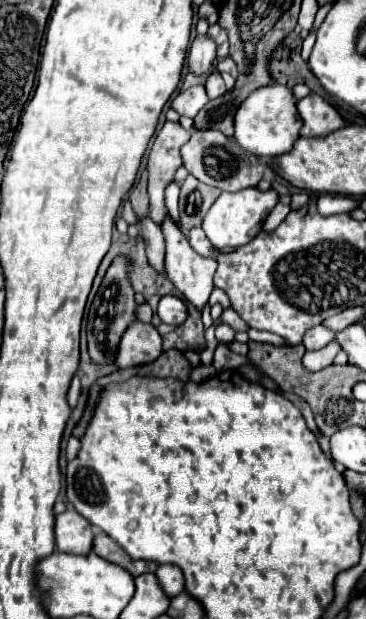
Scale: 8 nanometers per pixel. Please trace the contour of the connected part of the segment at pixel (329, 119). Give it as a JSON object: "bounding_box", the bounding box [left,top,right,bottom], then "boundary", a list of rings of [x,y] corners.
{"bounding_box":[296,94,346,138],"boundary":[[[310,94],[302,100],[298,100],[296,106],[304,120],[300,136],[306,136],[306,138],[328,136],[330,132],[346,126],[346,120],[342,118],[342,114],[318,94]]]}

